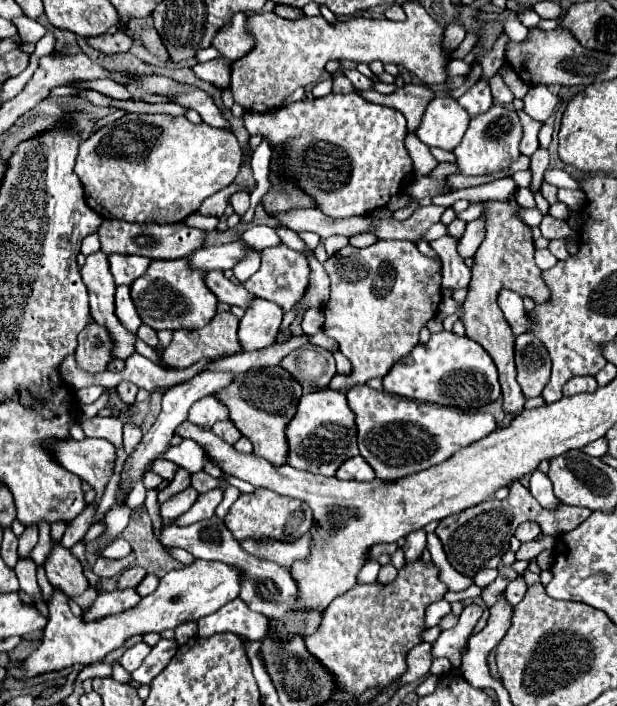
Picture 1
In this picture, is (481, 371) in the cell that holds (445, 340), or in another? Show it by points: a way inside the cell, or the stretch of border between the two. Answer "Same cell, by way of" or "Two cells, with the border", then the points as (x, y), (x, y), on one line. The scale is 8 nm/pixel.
Same cell, by way of (462, 358)

